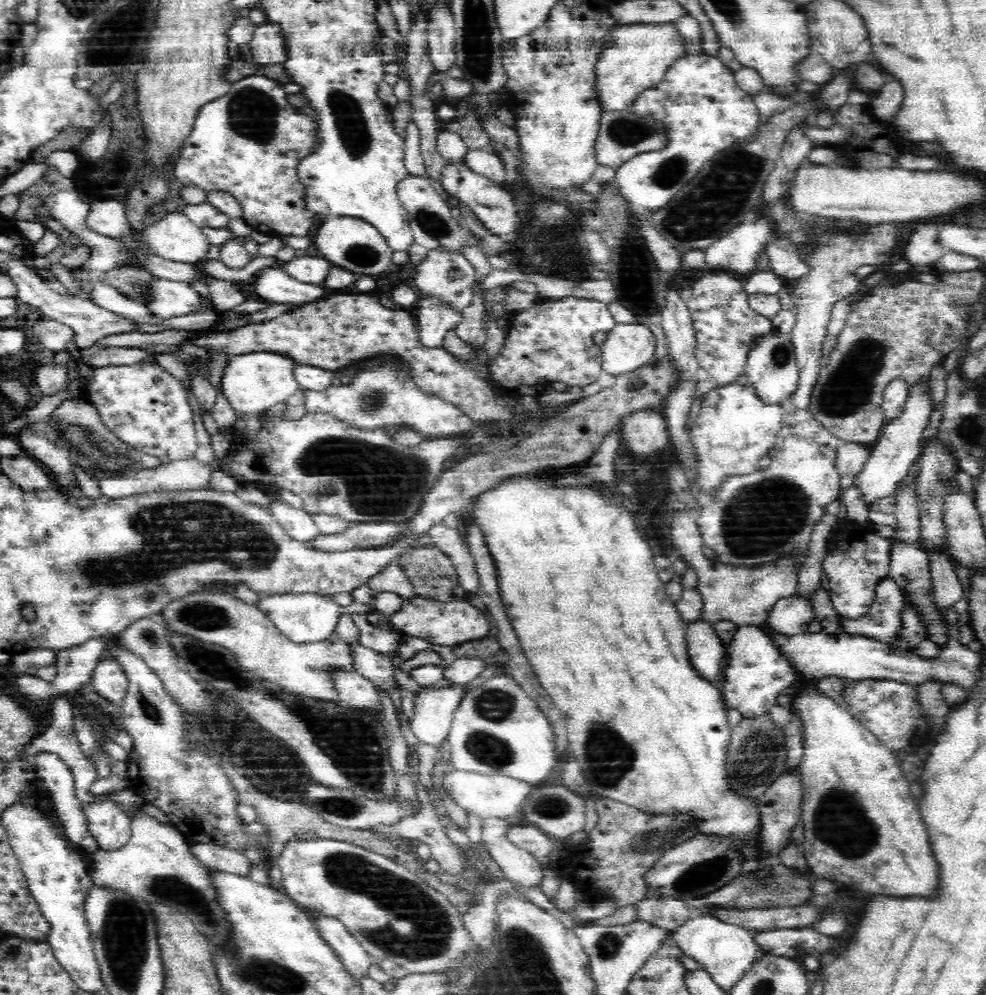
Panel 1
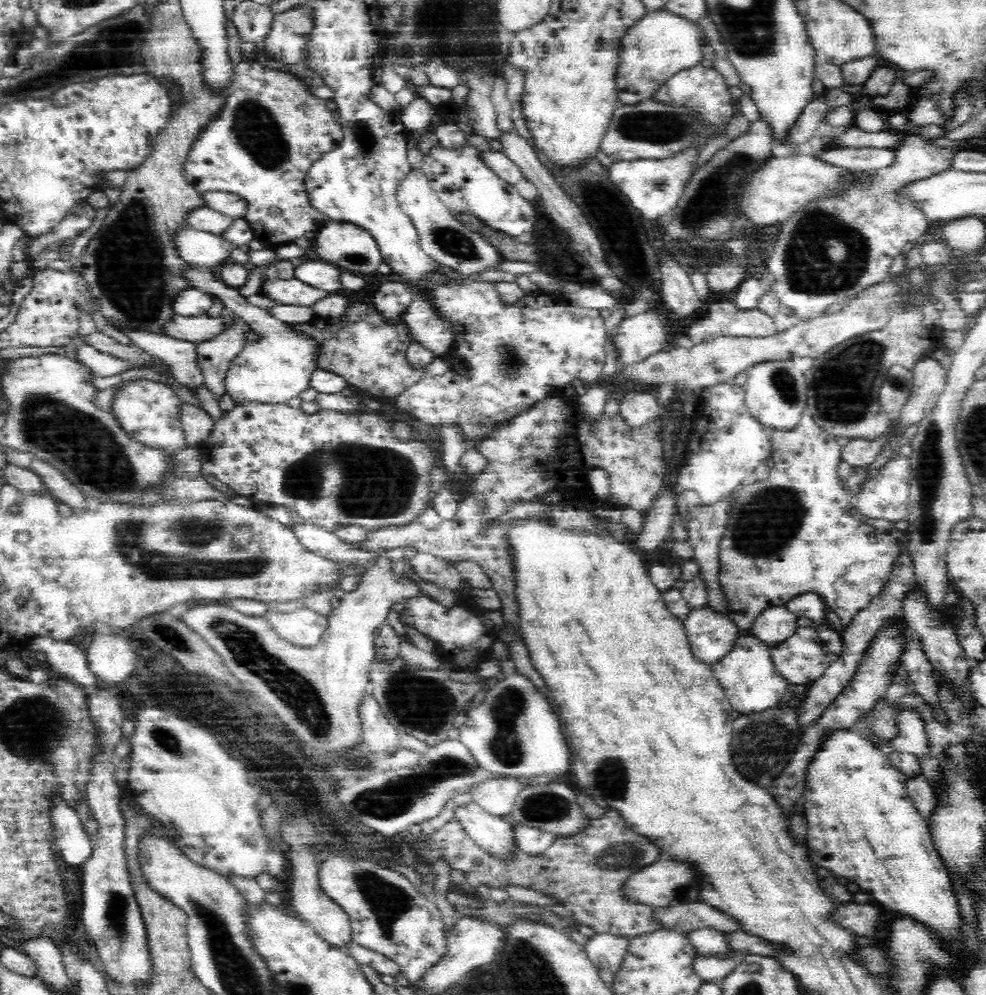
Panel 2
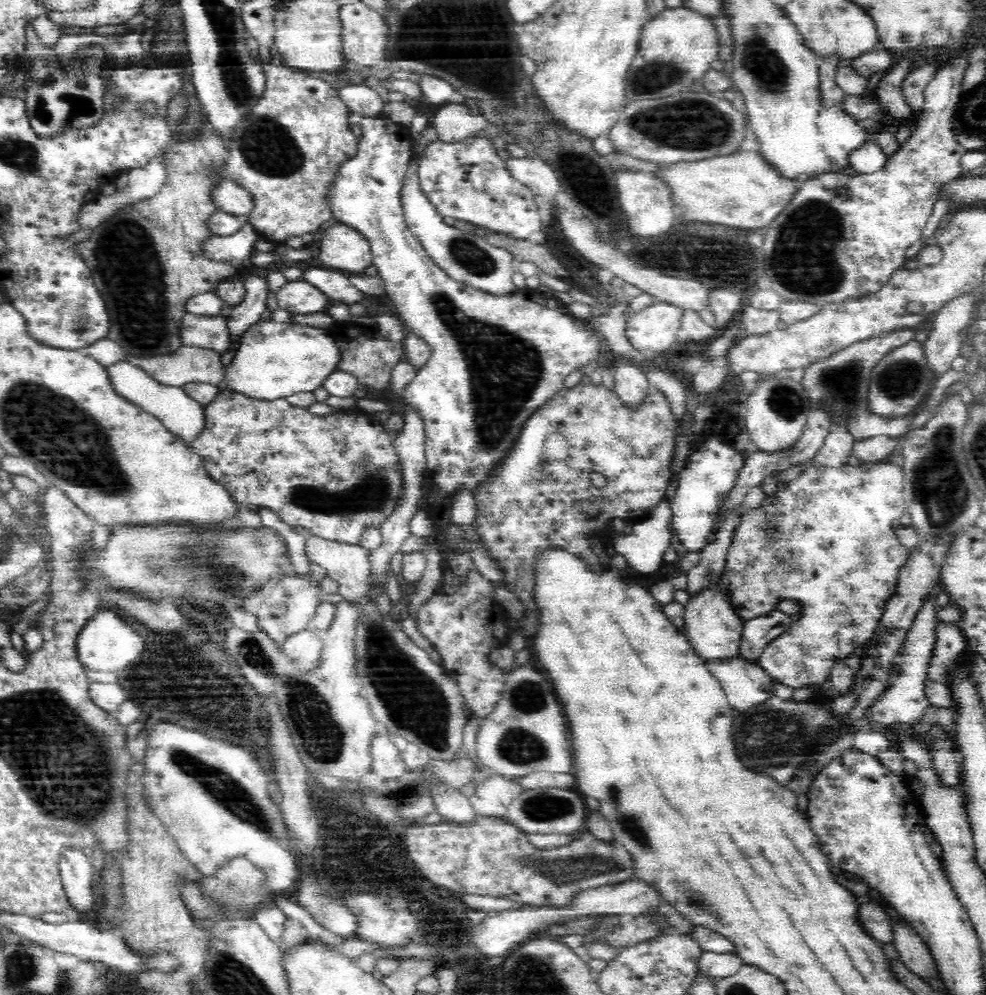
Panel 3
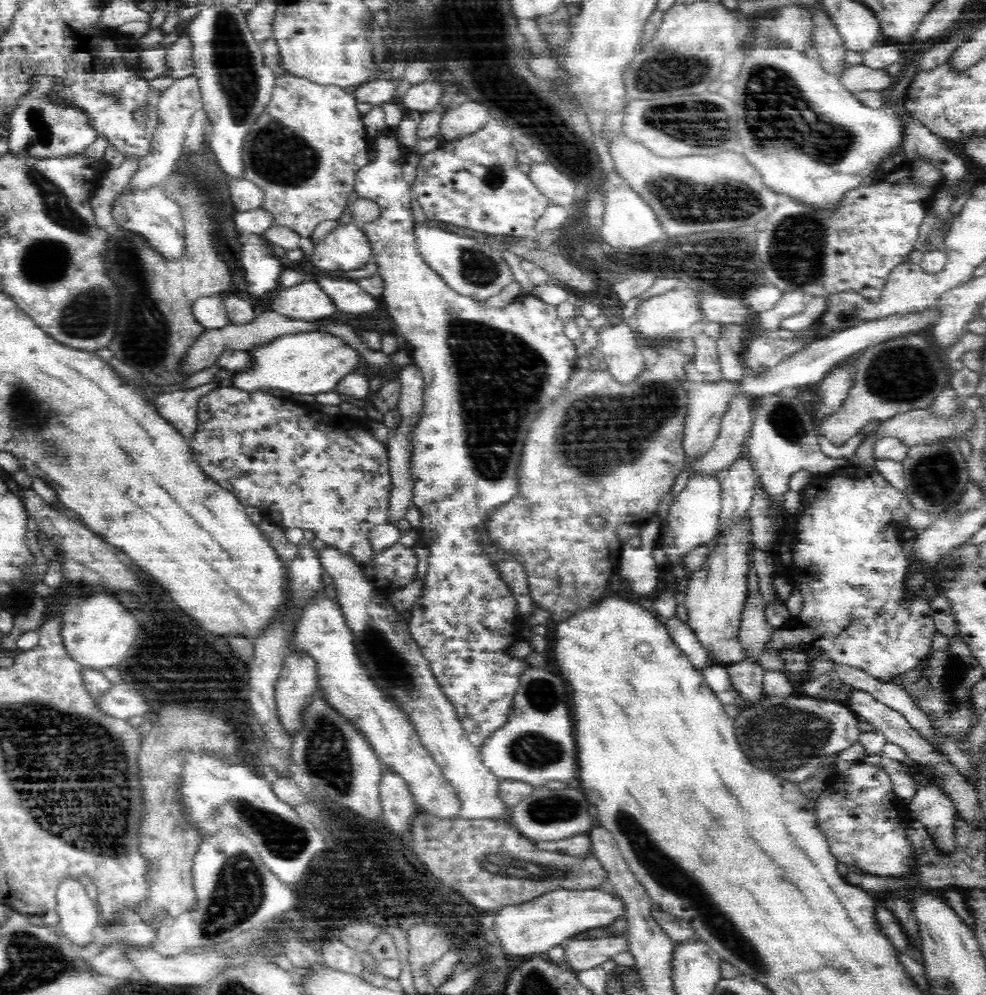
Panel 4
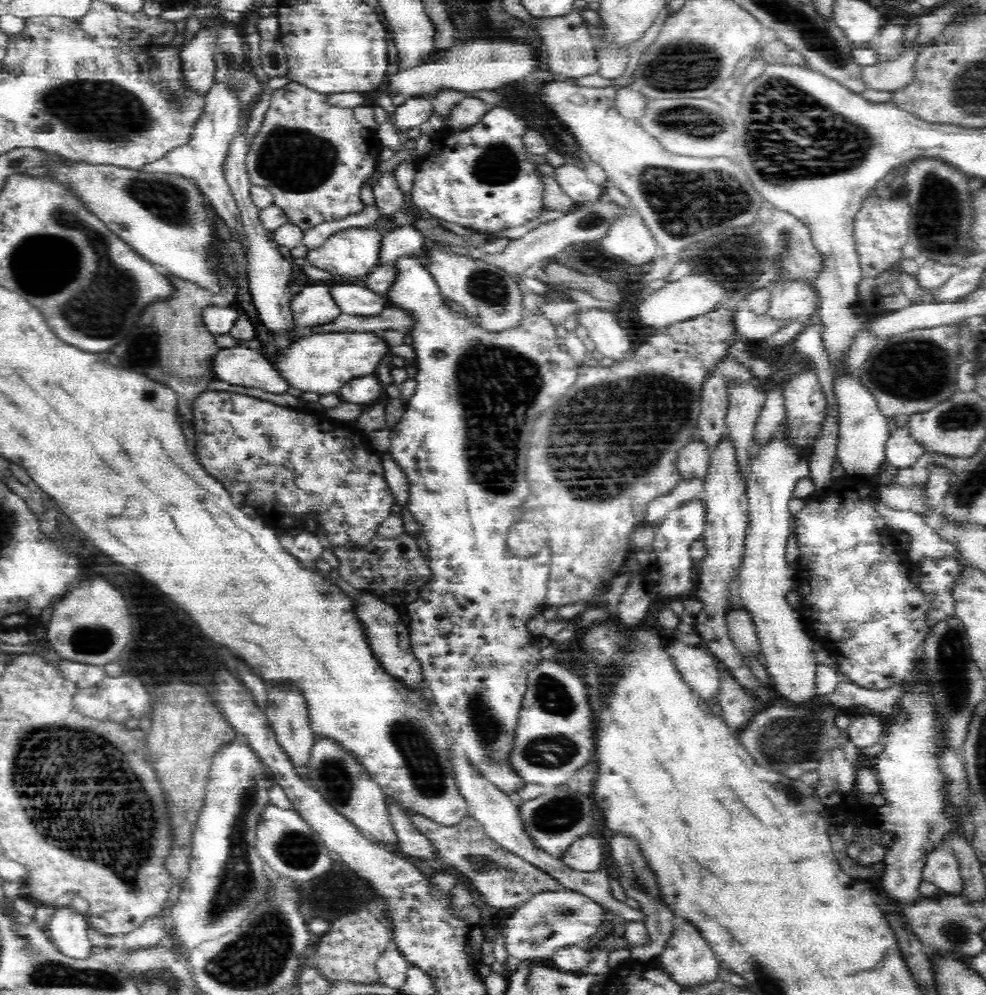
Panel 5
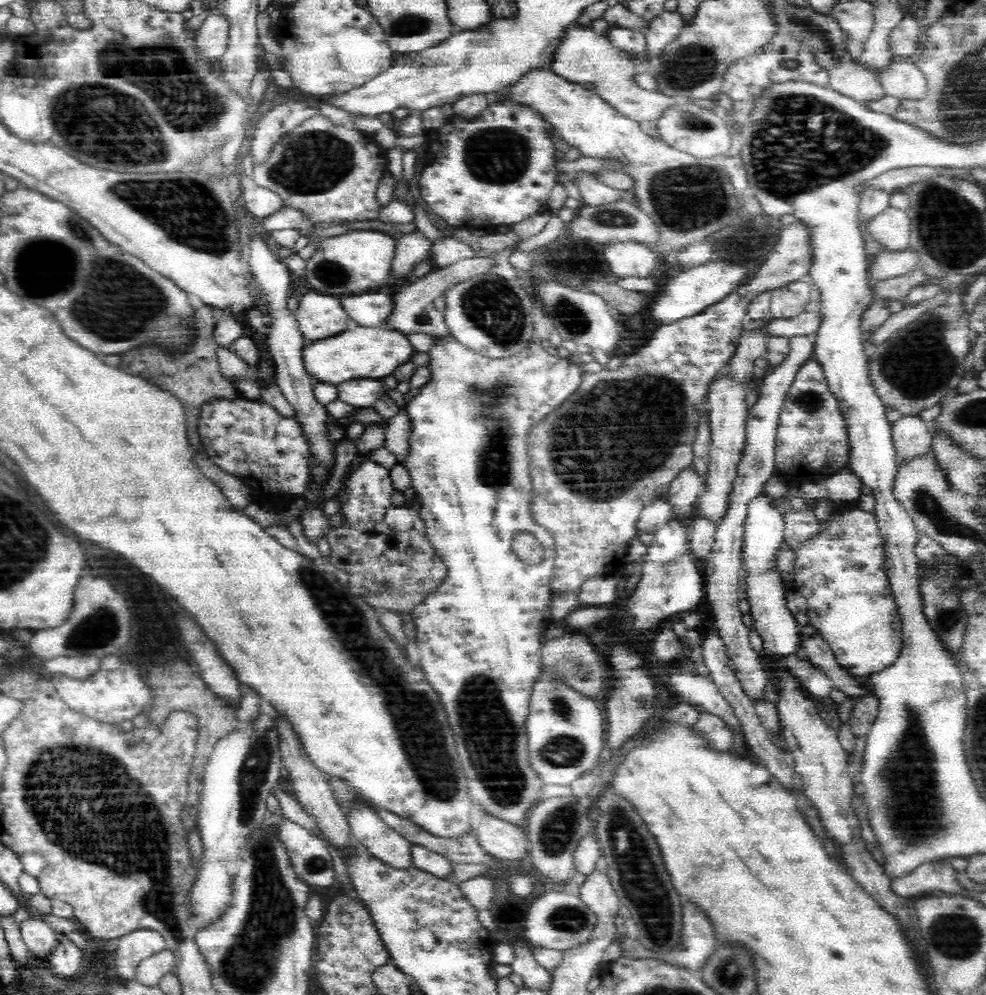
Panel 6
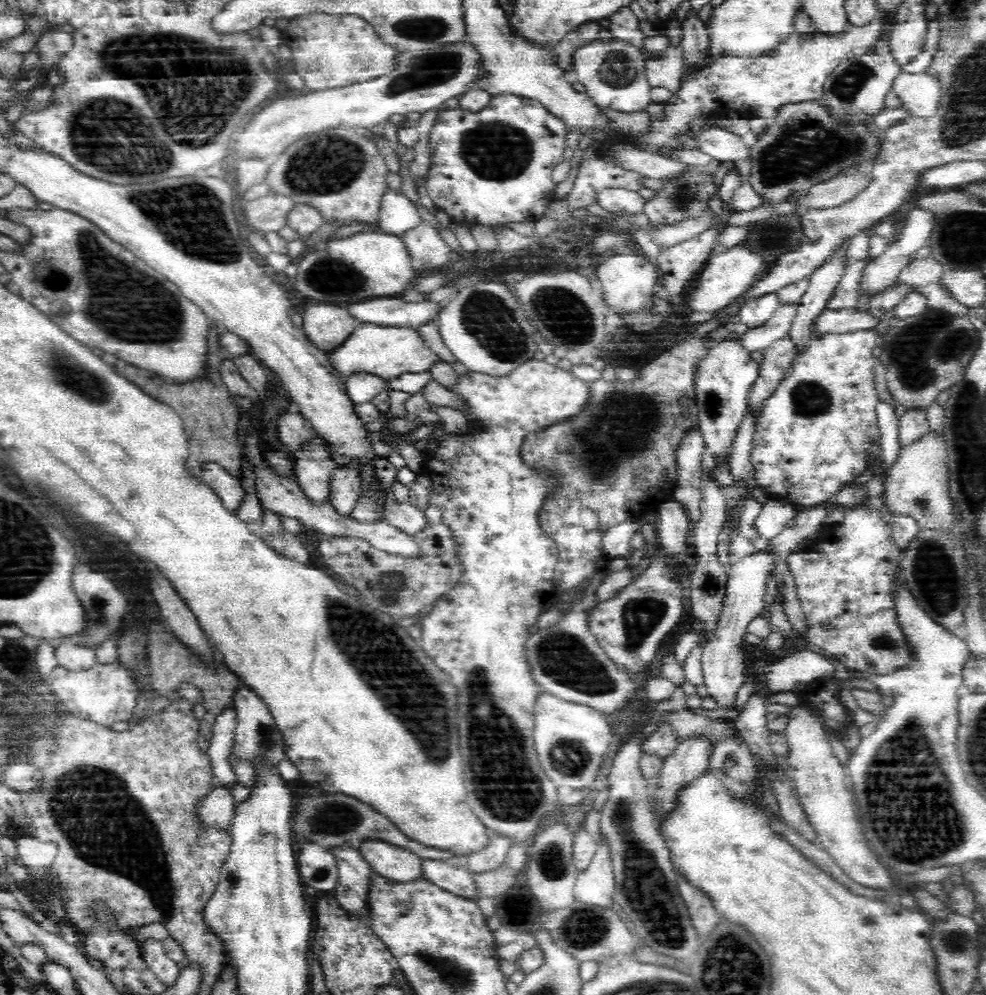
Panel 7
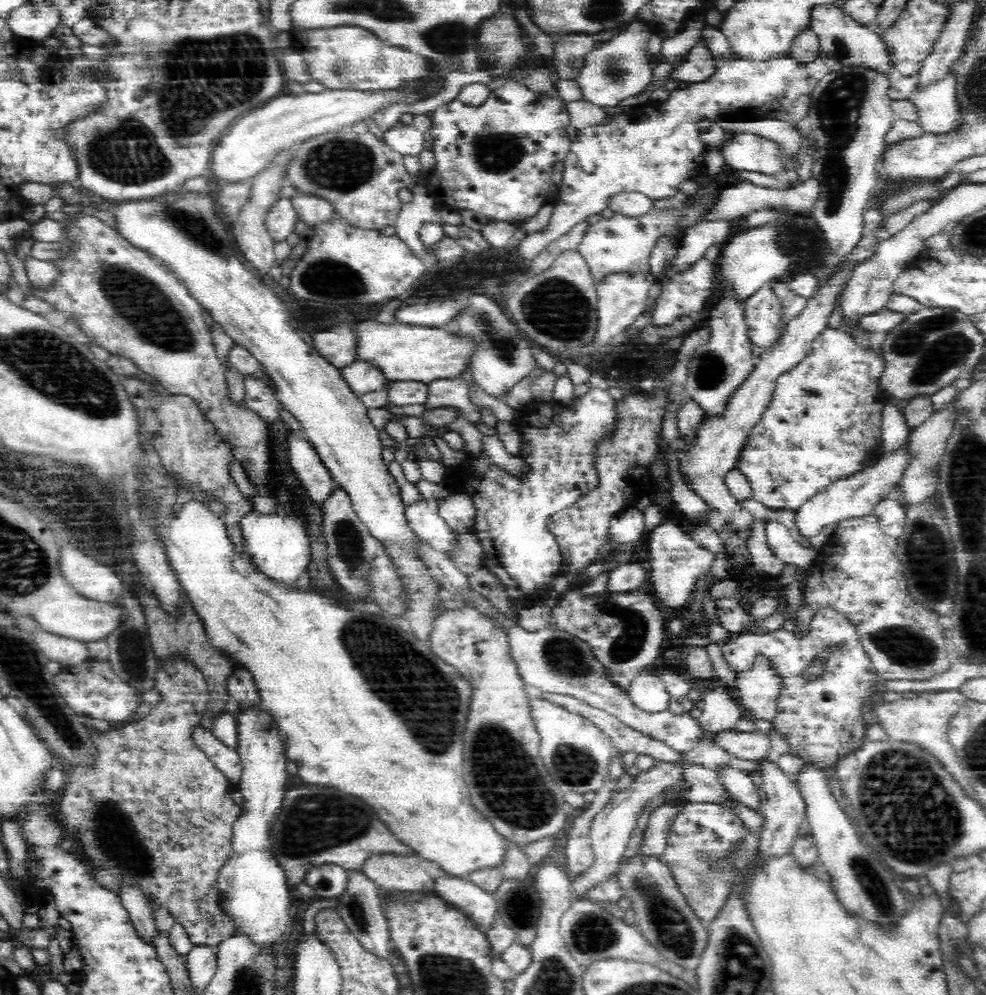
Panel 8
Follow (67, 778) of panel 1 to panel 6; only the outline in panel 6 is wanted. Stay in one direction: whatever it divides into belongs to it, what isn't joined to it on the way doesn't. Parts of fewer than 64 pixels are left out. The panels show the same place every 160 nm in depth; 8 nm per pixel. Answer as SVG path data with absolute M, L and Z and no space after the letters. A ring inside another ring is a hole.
M63 936L62 942L44 960L44 965L56 977L73 979L81 969L82 961L82 950Z

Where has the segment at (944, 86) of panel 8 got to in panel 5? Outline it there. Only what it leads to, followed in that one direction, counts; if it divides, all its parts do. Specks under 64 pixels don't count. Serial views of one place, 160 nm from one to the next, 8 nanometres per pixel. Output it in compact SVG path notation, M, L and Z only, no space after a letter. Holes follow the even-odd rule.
M916 37L916 44L908 50L904 49L895 60L863 66L861 77L867 89L896 92L912 84L915 79L915 60L919 52Z

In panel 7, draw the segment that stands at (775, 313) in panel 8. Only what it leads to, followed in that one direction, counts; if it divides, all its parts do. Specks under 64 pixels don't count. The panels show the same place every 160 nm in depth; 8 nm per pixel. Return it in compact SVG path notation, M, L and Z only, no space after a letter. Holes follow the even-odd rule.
M776 293L748 299L739 307L735 320L744 324L748 331L756 330L772 318L780 304L780 299Z

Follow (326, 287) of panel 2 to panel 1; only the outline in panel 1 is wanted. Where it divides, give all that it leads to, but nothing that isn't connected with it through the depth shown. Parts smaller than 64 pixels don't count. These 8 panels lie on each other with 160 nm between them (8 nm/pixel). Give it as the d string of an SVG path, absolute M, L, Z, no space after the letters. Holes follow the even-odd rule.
M295 256L289 262L284 263L281 269L300 282L323 286L326 282L324 278L333 266L328 260L318 258L318 256Z

